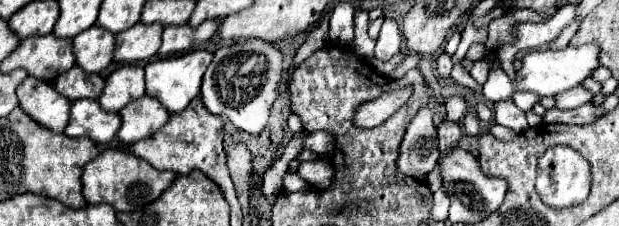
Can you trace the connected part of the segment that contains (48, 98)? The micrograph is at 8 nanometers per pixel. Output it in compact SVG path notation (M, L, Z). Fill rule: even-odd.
M28 76L18 86L18 98L22 110L36 122L54 132L64 132L72 102L62 98L62 94L56 92L50 82L42 82L34 76Z

